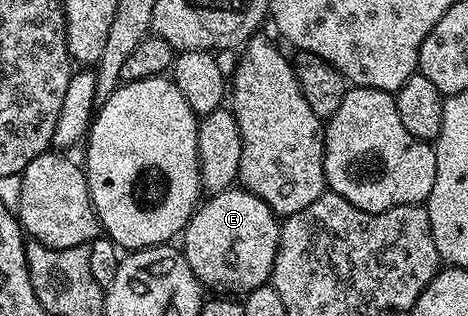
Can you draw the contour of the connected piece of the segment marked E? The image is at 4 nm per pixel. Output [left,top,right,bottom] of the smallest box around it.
[182,185,280,297]

